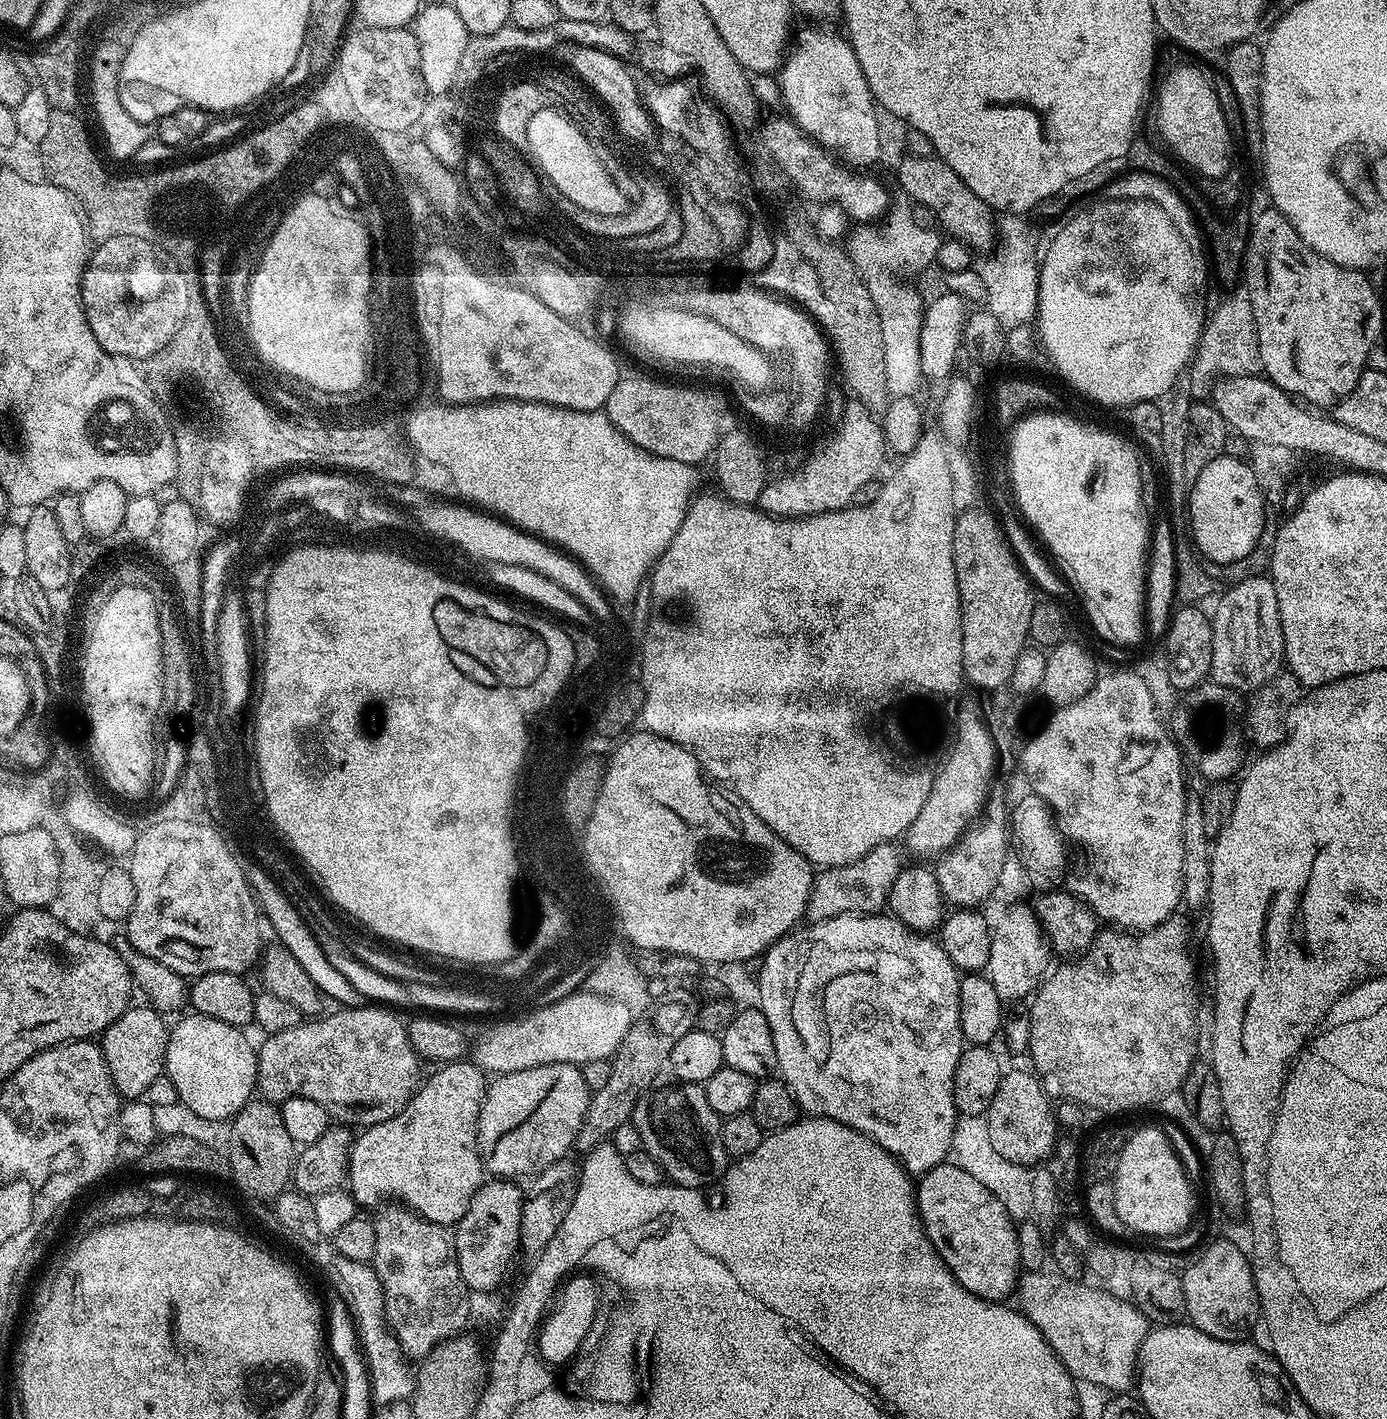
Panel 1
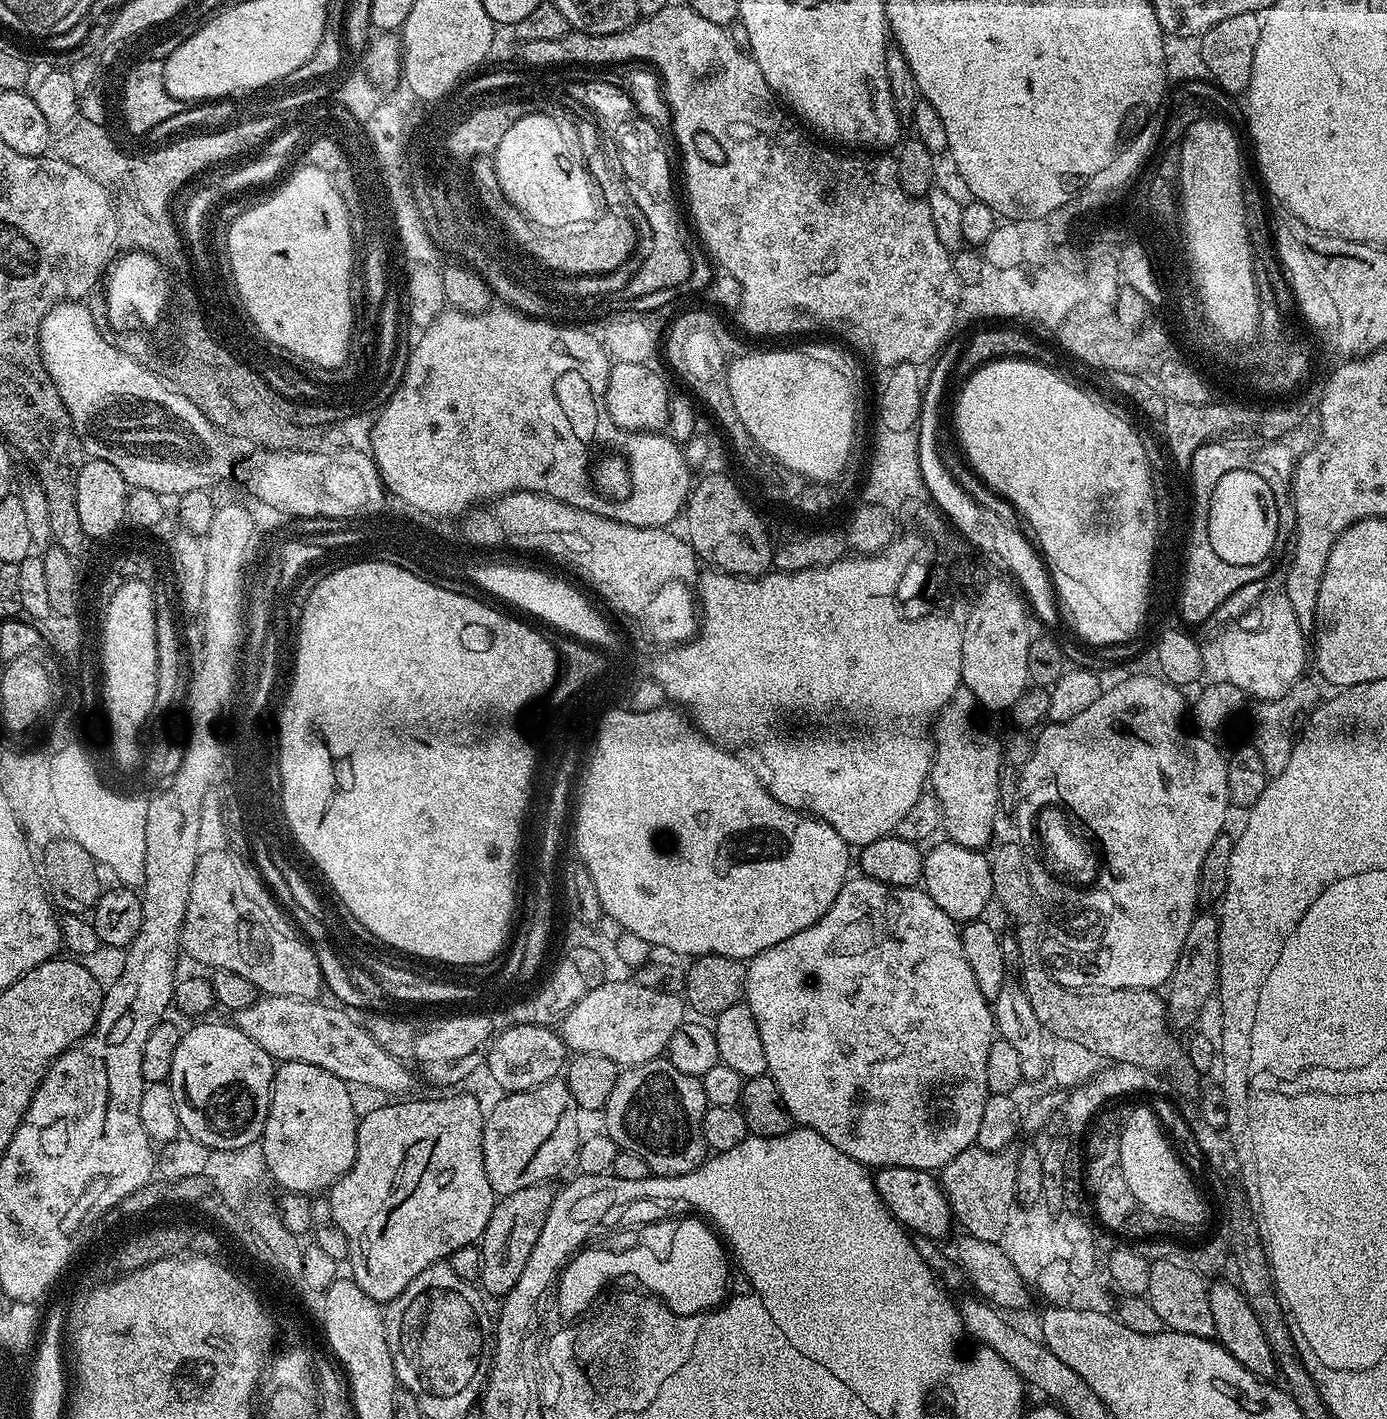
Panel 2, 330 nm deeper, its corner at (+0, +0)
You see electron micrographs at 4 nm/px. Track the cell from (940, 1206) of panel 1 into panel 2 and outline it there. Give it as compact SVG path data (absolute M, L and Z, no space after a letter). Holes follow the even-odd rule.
M890 1166L879 1169L874 1179L876 1193L879 1194L884 1207L904 1225L909 1233L917 1237L929 1236L932 1240L940 1240L947 1234L948 1227L953 1226L951 1206L941 1188L941 1181L932 1172L923 1172L906 1166Z

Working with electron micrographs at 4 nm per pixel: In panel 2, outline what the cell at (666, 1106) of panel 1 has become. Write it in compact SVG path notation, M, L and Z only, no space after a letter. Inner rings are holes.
M657 1058L621 1071L604 1107L602 1128L614 1138L617 1149L638 1154L649 1173L681 1176L690 1174L709 1155L702 1134L702 1118L708 1107L703 1083L697 1077L682 1074L666 1058Z

